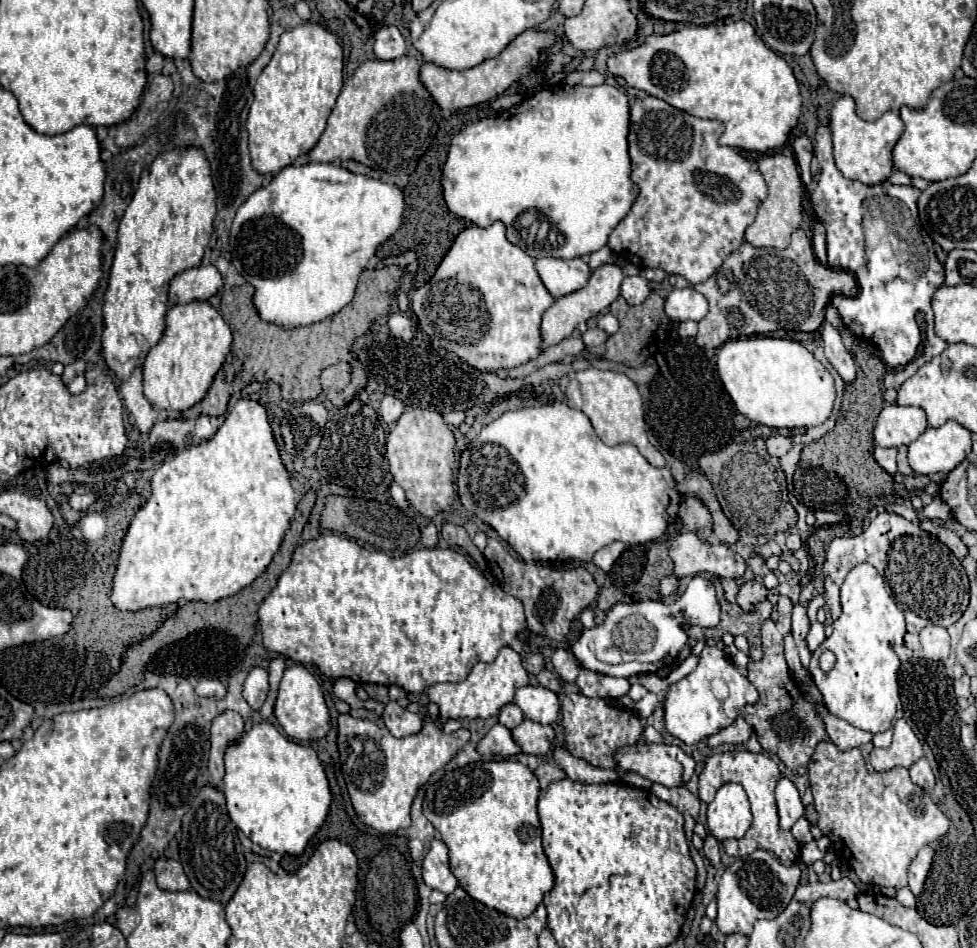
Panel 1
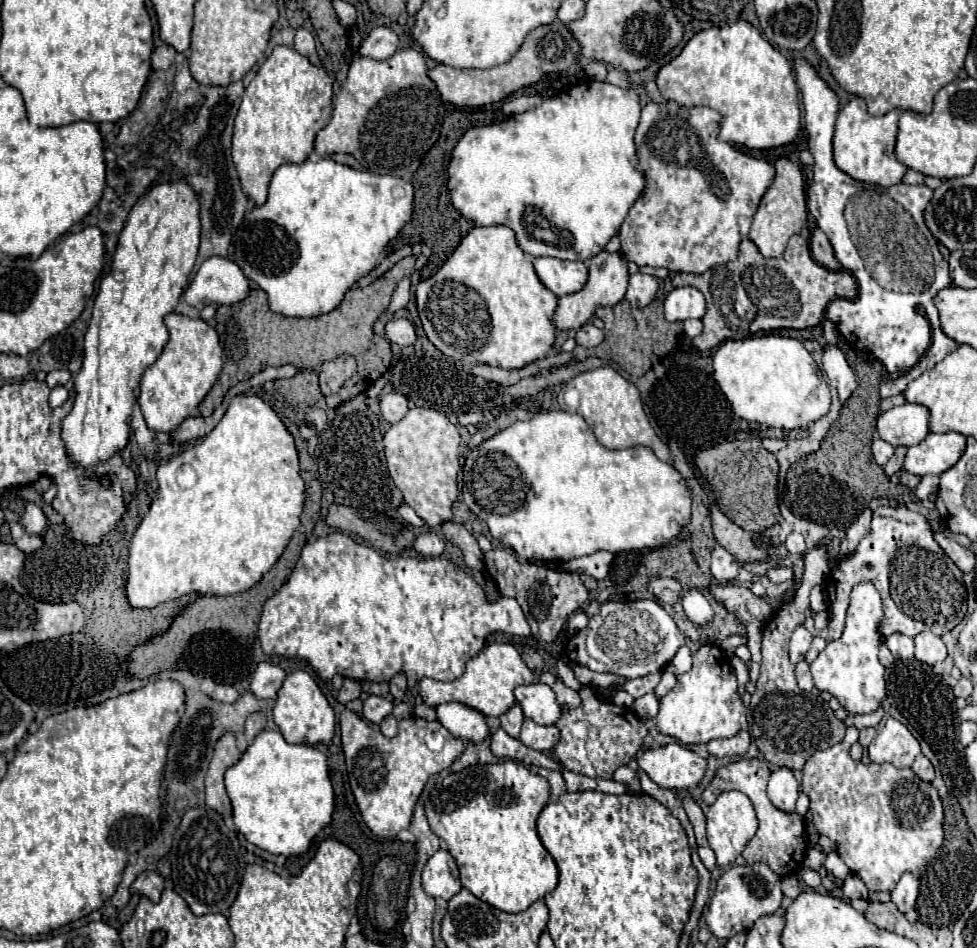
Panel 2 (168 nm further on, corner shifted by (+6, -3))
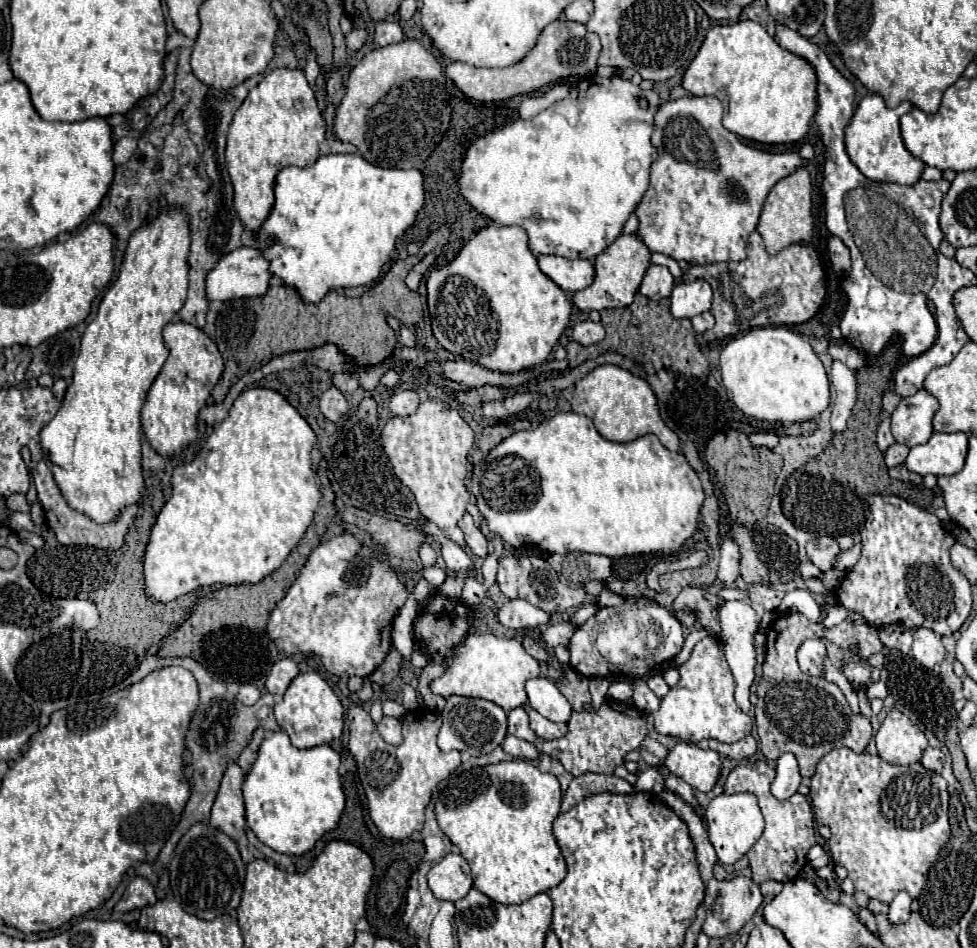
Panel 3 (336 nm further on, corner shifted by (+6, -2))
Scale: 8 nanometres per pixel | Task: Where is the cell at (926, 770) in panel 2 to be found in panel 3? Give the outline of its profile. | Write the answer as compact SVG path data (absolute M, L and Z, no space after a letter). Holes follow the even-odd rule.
M927 747L927 749L923 751L921 765L923 765L927 771L935 771L935 773L939 773L941 767L943 767L943 753L941 753L939 749Z

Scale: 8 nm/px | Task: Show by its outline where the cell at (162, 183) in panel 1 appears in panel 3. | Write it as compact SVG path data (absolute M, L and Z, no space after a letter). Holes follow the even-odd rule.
M171 205L163 209L153 221L139 227L125 249L119 277L105 291L97 317L89 323L81 337L81 351L75 361L73 381L65 393L63 405L57 415L43 427L41 445L49 461L59 467L55 481L73 509L89 515L95 523L113 521L129 503L137 503L143 489L141 477L141 407L145 395L159 375L169 349L163 341L163 327L173 321L175 313L183 307L189 283L189 213Z

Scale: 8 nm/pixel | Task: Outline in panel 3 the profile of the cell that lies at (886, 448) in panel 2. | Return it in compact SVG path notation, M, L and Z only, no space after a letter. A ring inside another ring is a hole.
M885 417L877 429L877 447L885 453L891 445L895 443L893 435L891 435L891 429L889 429L889 417Z

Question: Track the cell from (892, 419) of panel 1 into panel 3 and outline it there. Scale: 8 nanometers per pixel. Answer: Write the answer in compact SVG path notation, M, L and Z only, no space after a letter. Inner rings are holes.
M925 389L901 399L897 409L891 413L891 433L895 441L907 447L927 443L933 433L931 419L937 409L939 403Z

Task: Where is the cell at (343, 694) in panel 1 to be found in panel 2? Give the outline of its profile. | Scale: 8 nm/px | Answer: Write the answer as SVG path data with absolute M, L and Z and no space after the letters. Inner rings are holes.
M369 696L365 700L365 706L363 706L363 716L369 720L369 722L375 722L379 724L385 716L389 716L393 710L393 702L387 700L387 698L381 698L381 696Z

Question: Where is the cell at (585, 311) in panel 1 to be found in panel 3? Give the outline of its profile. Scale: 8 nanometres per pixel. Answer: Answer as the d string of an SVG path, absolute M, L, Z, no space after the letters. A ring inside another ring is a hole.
M621 235L611 243L603 253L597 255L595 259L595 277L593 283L587 289L581 289L573 295L573 305L579 311L601 311L601 309L611 309L611 307L627 307L631 305L639 283L647 271L649 263L649 249L635 237L635 235Z

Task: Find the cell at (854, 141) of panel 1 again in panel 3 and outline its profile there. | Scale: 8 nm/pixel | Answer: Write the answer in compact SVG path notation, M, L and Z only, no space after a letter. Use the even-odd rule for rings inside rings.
M867 95L859 101L853 117L849 119L845 127L845 149L851 159L851 163L871 181L893 181L899 185L913 185L919 181L921 171L925 167L923 161L909 155L901 141L899 131L899 117L907 111L911 111L913 105L903 101L899 107L889 109L885 107L883 99L879 95Z

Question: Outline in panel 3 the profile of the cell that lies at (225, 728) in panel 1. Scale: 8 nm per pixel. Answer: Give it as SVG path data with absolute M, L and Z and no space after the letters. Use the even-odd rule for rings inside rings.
M231 761L221 777L221 785L211 809L211 827L223 829L233 841L245 833L245 807L241 795L243 771Z

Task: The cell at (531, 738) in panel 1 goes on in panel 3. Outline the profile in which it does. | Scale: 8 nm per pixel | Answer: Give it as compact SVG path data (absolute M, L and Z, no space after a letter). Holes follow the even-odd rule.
M525 707L527 713L529 713L529 721L531 721L531 729L535 731L535 735L543 741L551 741L551 739L559 739L567 733L567 725L565 723L553 723L553 721L547 721L545 717L541 717L535 709L531 707Z

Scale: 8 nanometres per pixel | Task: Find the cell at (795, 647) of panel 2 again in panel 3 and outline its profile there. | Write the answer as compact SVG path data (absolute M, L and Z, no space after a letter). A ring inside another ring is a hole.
M807 639L797 649L797 663L801 671L813 677L819 675L823 657L825 657L825 645L821 639Z

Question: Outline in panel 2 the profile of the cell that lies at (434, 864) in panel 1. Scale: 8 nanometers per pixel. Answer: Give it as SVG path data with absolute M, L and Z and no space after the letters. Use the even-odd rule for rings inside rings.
M437 850L425 864L423 890L433 898L451 900L459 890L459 868L447 850Z

